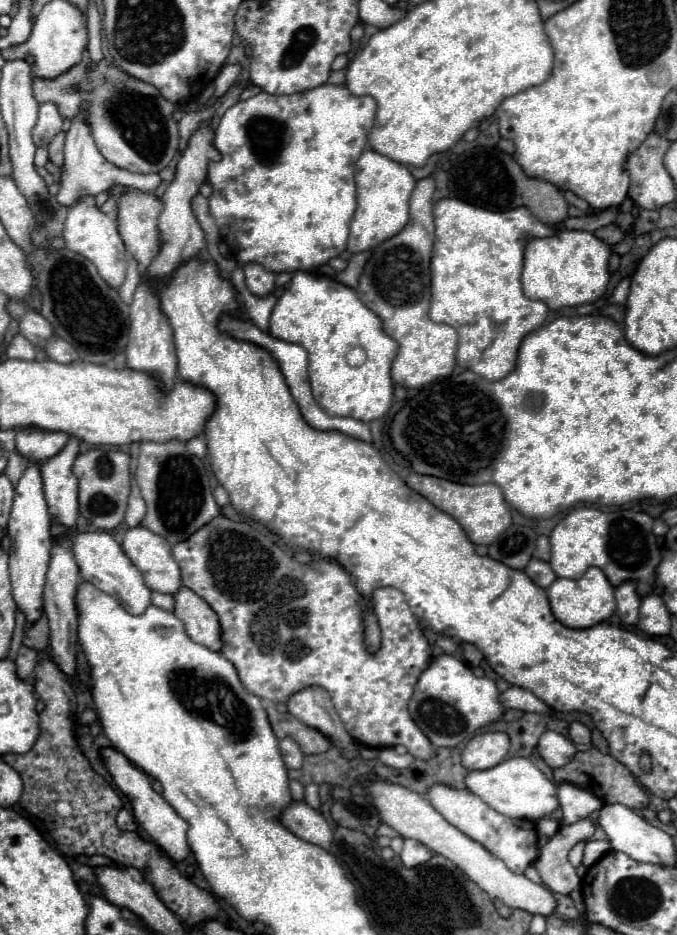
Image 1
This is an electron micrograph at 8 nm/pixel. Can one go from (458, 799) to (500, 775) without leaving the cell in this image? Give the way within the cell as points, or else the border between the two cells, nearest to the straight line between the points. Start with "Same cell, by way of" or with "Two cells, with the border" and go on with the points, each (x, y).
Two cells, with the border (468, 790), (479, 796), (491, 808), (509, 818), (525, 819), (536, 823)

